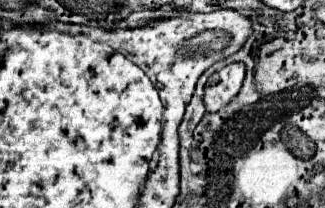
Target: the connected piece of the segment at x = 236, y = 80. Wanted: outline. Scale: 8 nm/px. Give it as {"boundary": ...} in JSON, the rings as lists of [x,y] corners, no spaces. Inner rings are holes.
{"boundary":[[[232,63],[216,71],[206,85],[206,109],[208,111],[218,111],[224,107],[230,99],[234,99],[242,87],[246,68],[243,63]]]}

